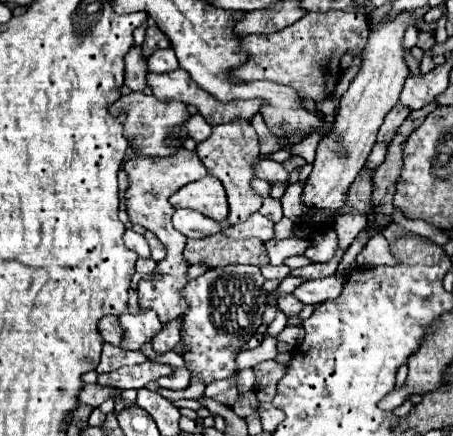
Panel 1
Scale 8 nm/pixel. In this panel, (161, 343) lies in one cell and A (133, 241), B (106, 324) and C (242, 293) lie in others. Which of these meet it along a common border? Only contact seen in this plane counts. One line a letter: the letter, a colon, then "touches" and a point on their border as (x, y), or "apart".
A: apart
B: apart
C: touches (179, 330)

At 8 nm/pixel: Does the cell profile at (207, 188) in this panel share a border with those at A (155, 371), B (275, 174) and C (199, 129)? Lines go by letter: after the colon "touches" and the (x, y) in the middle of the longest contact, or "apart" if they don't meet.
A: apart
B: apart
C: apart

